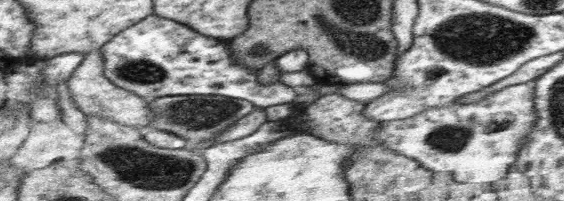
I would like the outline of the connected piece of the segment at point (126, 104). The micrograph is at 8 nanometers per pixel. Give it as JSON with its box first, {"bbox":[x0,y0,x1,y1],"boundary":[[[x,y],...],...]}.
{"bbox":[67,49,154,131],"boundary":[[[102,49],[86,55],[82,64],[73,72],[73,75],[67,81],[72,101],[77,103],[77,107],[85,115],[104,117],[105,119],[119,121],[125,125],[131,125],[145,131],[148,123],[154,119],[154,115],[150,110],[150,101],[132,91],[124,90],[118,85],[115,85],[105,75],[105,66],[106,61]]]}

